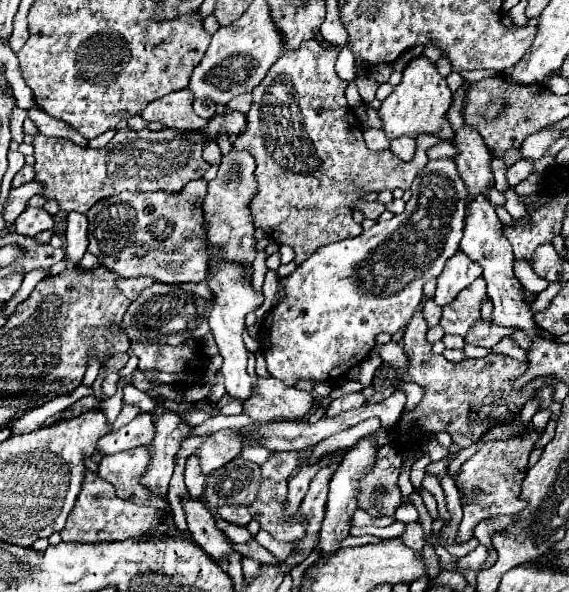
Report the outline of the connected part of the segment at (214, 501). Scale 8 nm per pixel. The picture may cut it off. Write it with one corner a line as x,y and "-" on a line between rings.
242,457
232,459
228,465
214,469
206,477
204,499
210,509
220,505
250,505
256,499
256,489
260,485
260,465
246,461

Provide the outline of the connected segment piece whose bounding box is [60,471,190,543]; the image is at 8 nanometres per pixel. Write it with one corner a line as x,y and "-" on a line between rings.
86,473
84,479
84,487
78,495
78,501
68,517
68,525
60,531
62,541
78,541
78,543
98,543
98,541
124,541
130,537
142,537
148,533
176,533
176,535
184,535
190,537
188,531
178,529
176,525
168,523
168,513
164,513
164,509
154,509
154,507
140,507
136,503
124,501
120,497
116,497
112,485
100,477
96,477
94,473

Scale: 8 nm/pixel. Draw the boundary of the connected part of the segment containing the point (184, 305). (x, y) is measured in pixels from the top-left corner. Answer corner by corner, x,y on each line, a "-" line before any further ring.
208,279
202,283
154,283
144,289
136,301
130,303
120,327
130,341
140,343
160,343
160,345
180,345
188,339
202,341
208,333
208,313
212,311
212,291
208,289

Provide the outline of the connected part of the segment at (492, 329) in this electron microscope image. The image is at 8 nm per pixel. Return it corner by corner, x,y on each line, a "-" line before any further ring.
476,321
476,325
468,331
468,335
464,337
466,343
470,345
482,345
482,347
494,347
504,335
510,335
512,329
508,327
500,327
500,325
494,325
492,321

